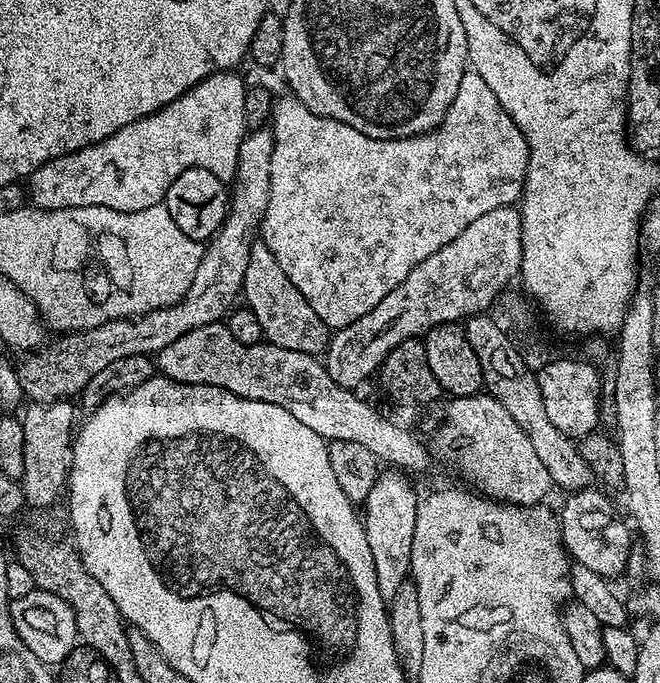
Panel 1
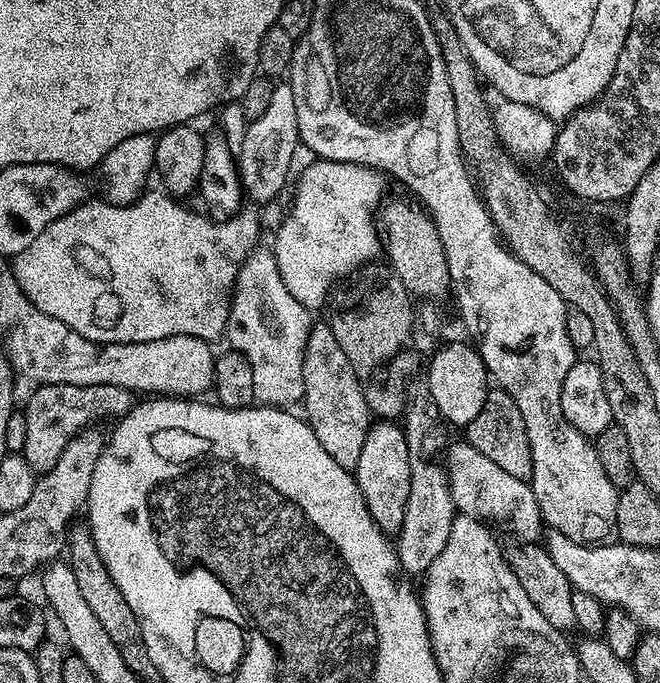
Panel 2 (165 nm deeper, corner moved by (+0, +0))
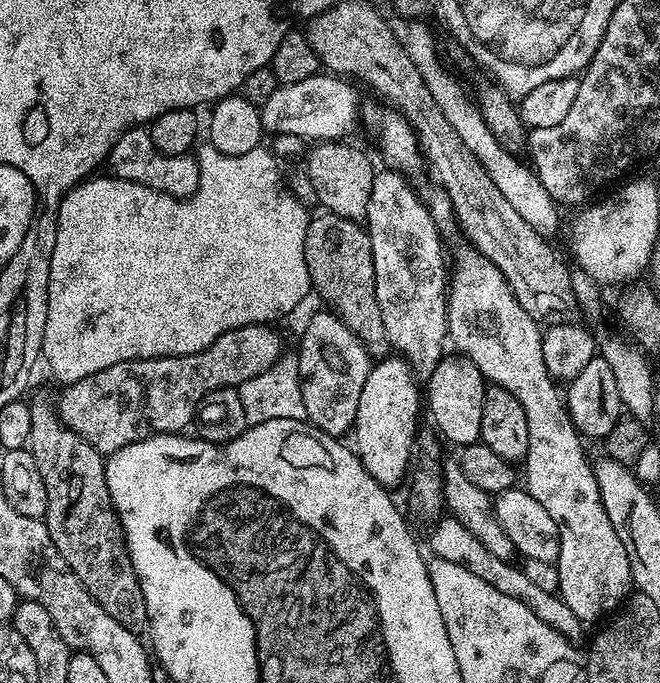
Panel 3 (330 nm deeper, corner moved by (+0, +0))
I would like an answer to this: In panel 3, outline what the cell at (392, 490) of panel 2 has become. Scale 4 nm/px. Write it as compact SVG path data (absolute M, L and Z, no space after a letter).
M392 358L396 360L381 359L373 363L370 374L366 378L366 386L362 386L362 398L358 398L358 414L354 425L354 452L360 457L360 464L366 466L369 477L375 480L377 485L385 489L391 488L399 482L409 471L408 463L414 460L414 445L418 440L418 427L416 419L422 416L422 388L415 376L412 375L412 368L403 358Z

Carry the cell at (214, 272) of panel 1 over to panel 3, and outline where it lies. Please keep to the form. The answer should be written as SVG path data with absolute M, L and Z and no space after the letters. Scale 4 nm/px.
M317 74L310 78L302 78L302 82L293 84L280 84L270 94L264 105L260 108L260 117L264 123L264 131L276 136L298 136L307 137L307 132L313 132L316 138L327 138L332 142L340 142L356 128L356 123L360 120L360 96L347 84L347 79L333 74Z

